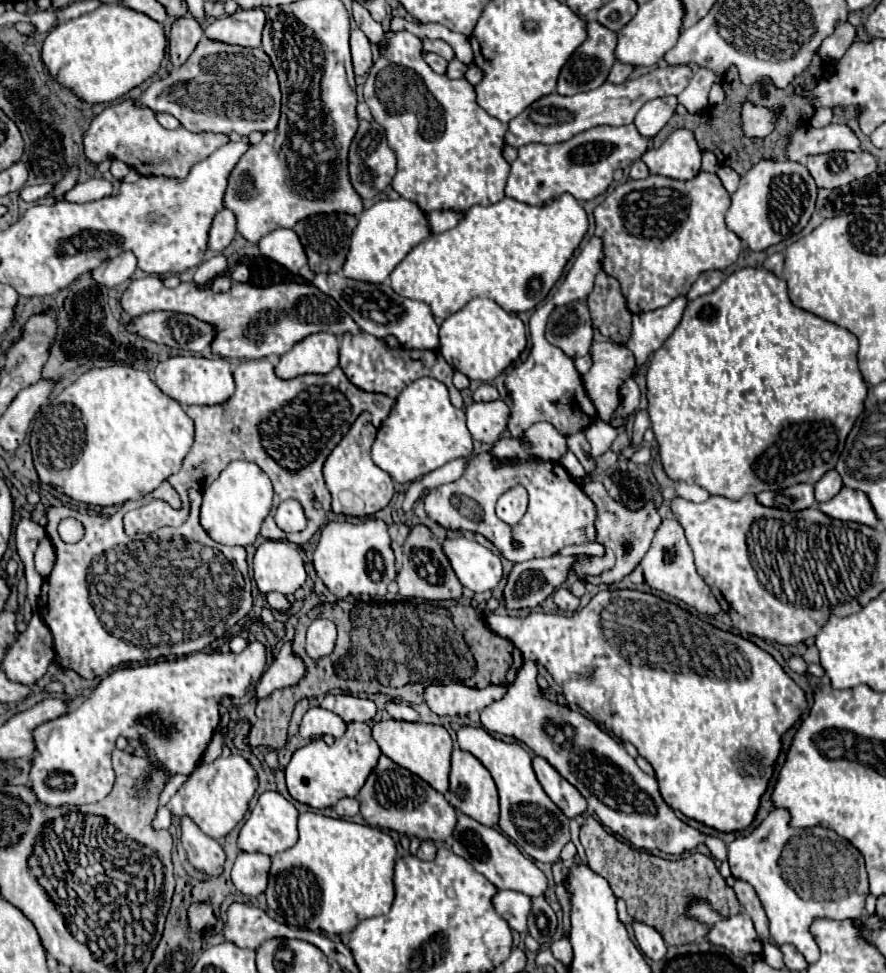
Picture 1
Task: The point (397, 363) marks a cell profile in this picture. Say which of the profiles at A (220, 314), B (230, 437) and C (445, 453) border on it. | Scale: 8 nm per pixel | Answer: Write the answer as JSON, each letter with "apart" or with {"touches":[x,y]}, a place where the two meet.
{"A":{"touches":[350,332]},"B":{"touches":[362,388]},"C":{"touches":[436,380]}}

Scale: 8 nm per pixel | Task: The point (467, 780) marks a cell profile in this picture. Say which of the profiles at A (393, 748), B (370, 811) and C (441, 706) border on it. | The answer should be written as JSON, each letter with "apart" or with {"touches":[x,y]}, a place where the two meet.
{"A":{"touches":[449,770]},"B":{"touches":[450,803]},"C":"apart"}

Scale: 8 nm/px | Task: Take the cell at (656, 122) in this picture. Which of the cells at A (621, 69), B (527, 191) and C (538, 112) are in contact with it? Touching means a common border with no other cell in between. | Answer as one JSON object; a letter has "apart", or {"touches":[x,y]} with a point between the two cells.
{"A":"apart","B":{"touches":[640,132]},"C":{"touches":[651,100]}}

